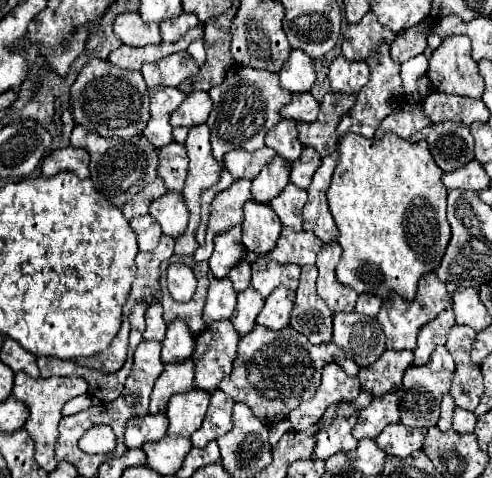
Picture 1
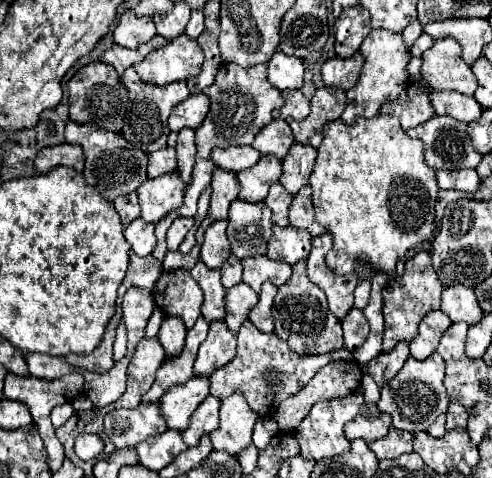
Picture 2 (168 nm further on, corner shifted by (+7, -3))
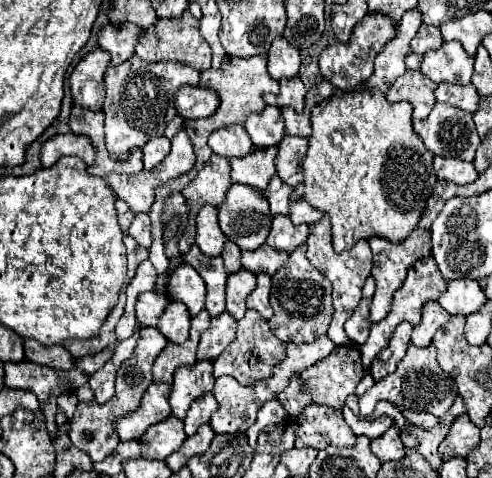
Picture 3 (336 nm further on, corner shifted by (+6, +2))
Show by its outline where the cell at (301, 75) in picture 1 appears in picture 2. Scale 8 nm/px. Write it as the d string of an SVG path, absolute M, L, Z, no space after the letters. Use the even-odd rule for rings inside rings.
M275 52L267 62L267 70L267 78L277 90L293 90L303 84L303 62L295 56Z

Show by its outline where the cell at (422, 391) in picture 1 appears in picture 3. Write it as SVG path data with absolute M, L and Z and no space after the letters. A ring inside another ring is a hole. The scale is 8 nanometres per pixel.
M412 343L408 345L408 351L404 355L404 359L398 363L396 371L390 373L388 377L384 377L382 381L374 383L372 389L368 389L362 397L360 397L360 415L370 417L376 403L386 399L390 403L394 403L396 407L406 407L412 411L426 411L432 413L436 417L442 417L454 403L454 399L458 397L456 391L456 383L454 379L444 373L436 361L436 347L428 345L424 349L414 347Z

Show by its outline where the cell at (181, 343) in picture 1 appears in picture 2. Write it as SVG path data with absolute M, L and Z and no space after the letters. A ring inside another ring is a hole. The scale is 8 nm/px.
M165 316L163 318L163 324L159 328L159 342L161 346L165 348L165 354L167 358L173 358L173 356L179 356L183 346L185 346L185 336L187 336L187 328L185 328L185 322L177 316Z

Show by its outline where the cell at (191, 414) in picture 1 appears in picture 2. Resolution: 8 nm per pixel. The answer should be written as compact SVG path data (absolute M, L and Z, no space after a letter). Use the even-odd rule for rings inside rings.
M193 376L185 384L169 388L161 398L161 412L169 428L183 432L189 424L189 416L209 396L209 378Z

